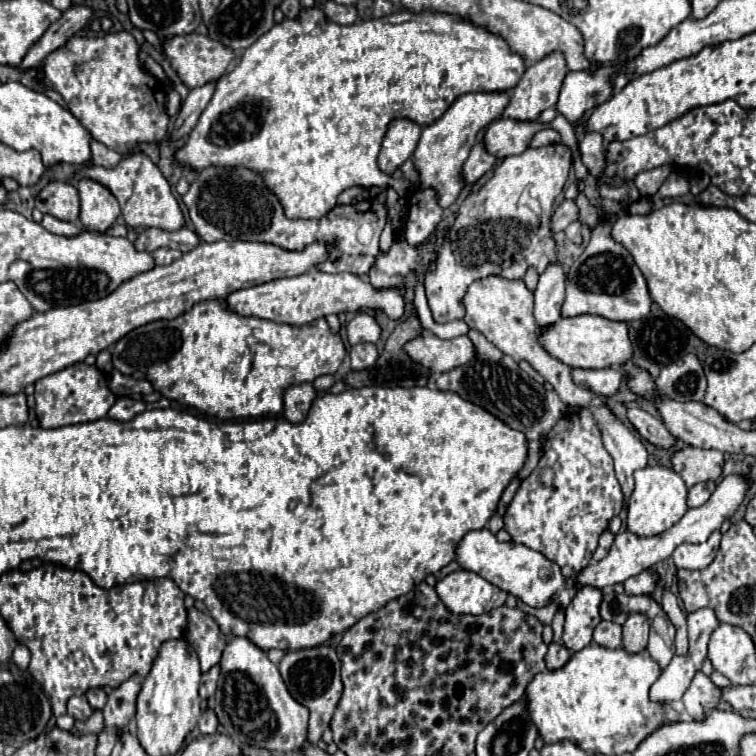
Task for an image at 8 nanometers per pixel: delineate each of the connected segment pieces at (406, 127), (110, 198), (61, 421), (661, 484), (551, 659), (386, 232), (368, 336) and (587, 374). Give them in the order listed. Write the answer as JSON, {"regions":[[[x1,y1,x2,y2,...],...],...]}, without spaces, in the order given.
{"regions":[[[392,119,382,139,378,167,386,175,392,175,406,159,412,157,418,145,420,133,422,133,422,127,418,123,410,119]],[[80,179,80,223,88,231,106,231,120,215,120,205,108,187,92,179]],[[74,363,62,371,56,371,52,375,46,375,34,383,34,397,36,397,36,407,34,413,40,421,40,427,44,429,56,429,64,425,74,425,74,423,88,423,102,419,108,409,112,407,112,393,108,393,108,381,104,381,104,373,96,369,94,365,86,363]],[[662,465,644,467,634,473,634,481,636,481,636,487,632,497,628,499,628,513,626,513,626,527,634,535,638,537,658,535,670,529,676,521,680,521,680,517,688,511,688,505,686,505,688,487,684,485,682,477,672,469]],[[550,643,548,653,546,653,546,667,548,669,560,669,560,665,566,665,570,655,572,653,562,643]],[[388,215,386,221,387,221,386,225,382,231,382,234,380,236,380,241,379,241,379,248,384,252,390,249,394,240,394,231,391,227,390,219]],[[360,311,354,315,354,319,346,325,346,335,348,335,348,343,350,345,358,345,358,343,376,343,380,337,380,327,374,321,372,315]],[[572,369,572,379,580,387,588,387,590,391,598,395,612,395,618,391,618,385,622,383,620,369]]]}

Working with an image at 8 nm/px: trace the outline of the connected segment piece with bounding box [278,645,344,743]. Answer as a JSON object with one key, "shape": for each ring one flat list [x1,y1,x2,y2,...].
{"shape":[[318,645,312,649,300,649,300,651,286,651,282,661,278,663,280,675,290,691,290,695,306,705,310,709,310,725,308,725,308,741,318,743,324,729,330,725,332,713,340,701,340,695,344,691,344,685,340,681,340,669,342,663,336,655,336,649,330,645]]}

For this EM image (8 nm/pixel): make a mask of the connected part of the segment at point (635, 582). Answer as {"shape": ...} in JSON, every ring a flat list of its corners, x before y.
{"shape":[[648,569,648,571,642,571,640,575,630,577,628,581,624,581,624,587,626,587,628,595,646,595,646,591,656,589,658,581,660,581,660,575,652,569]]}

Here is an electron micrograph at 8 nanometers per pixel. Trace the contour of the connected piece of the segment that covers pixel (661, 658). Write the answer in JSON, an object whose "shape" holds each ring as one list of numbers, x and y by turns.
{"shape":[[668,625,668,635,660,637,654,627,650,629,650,641,648,641,648,655,664,669,672,657,674,657,674,625]]}

